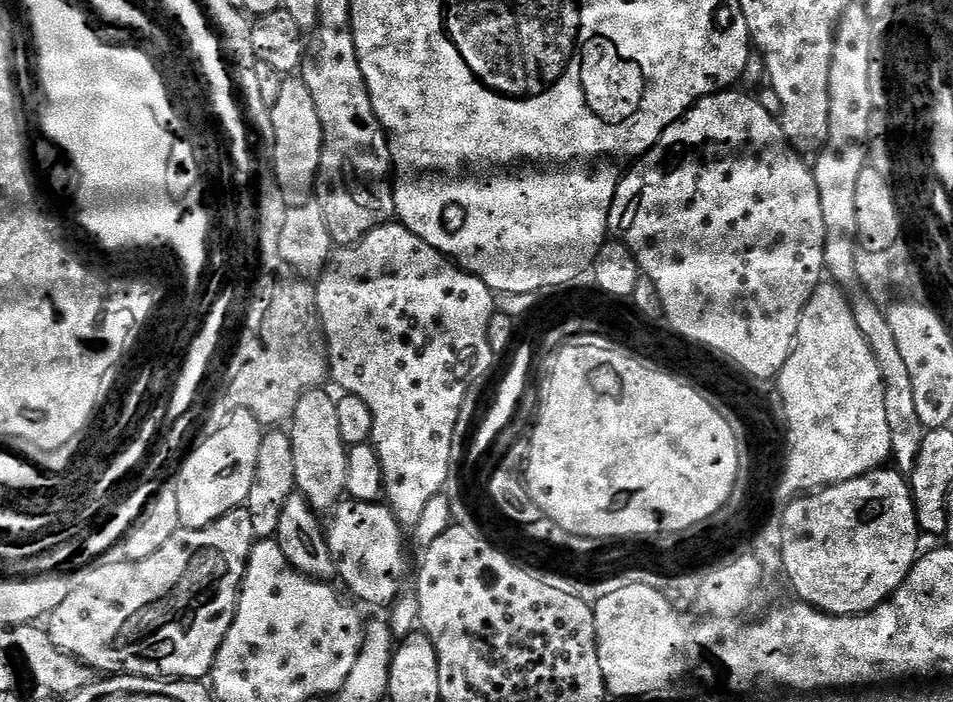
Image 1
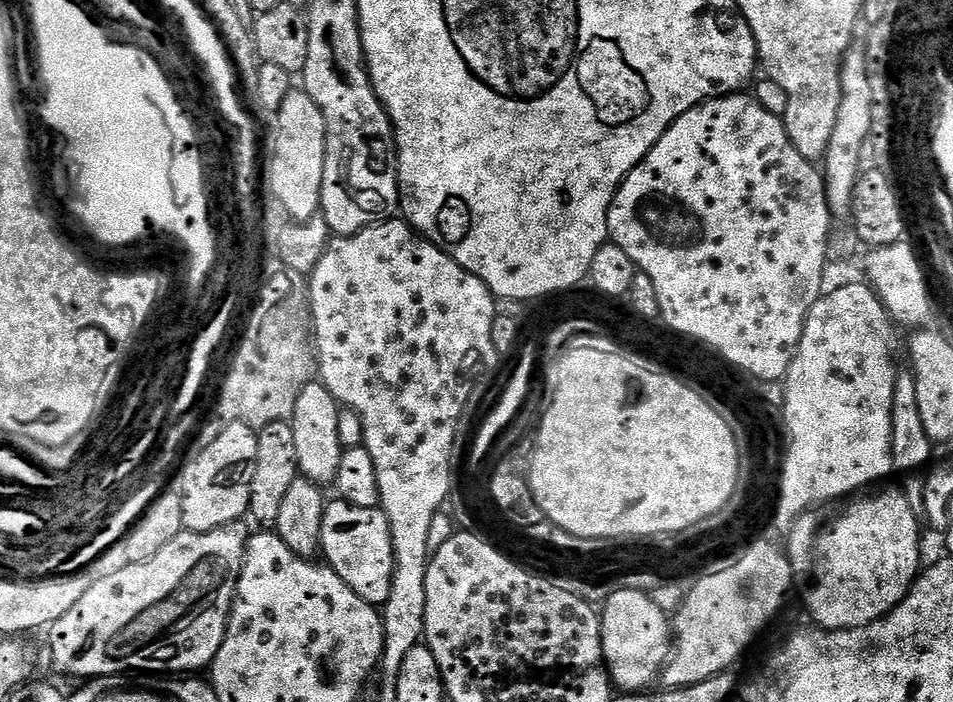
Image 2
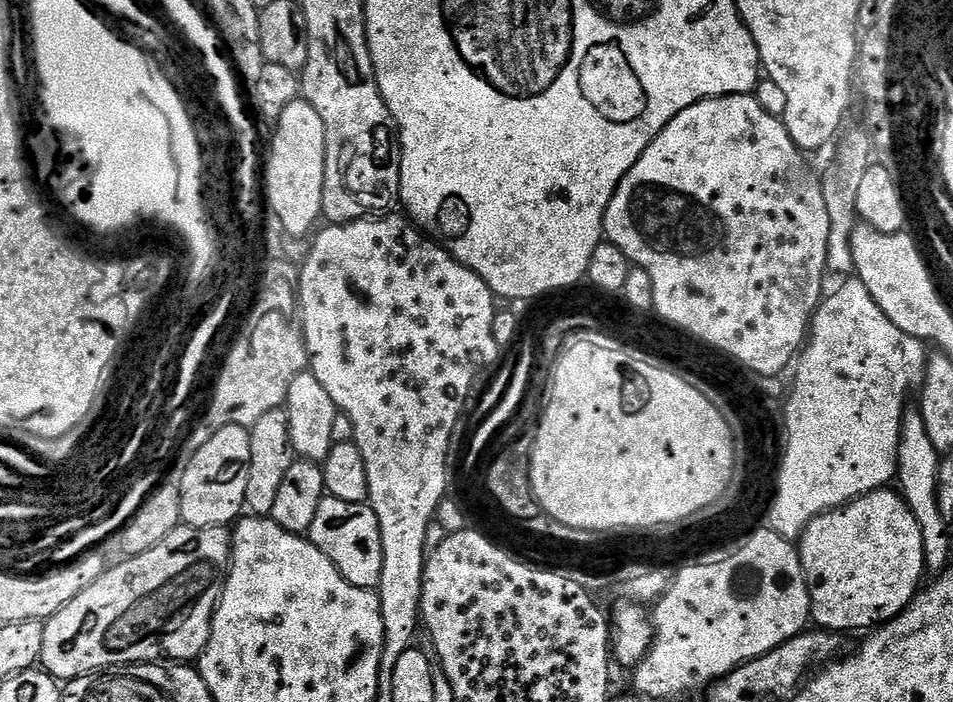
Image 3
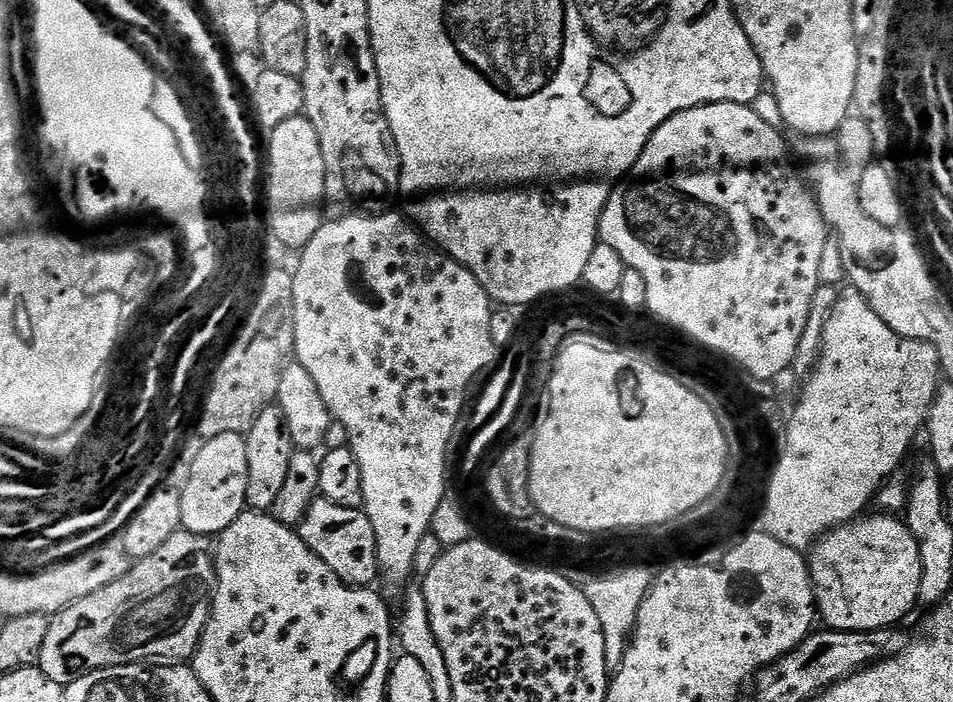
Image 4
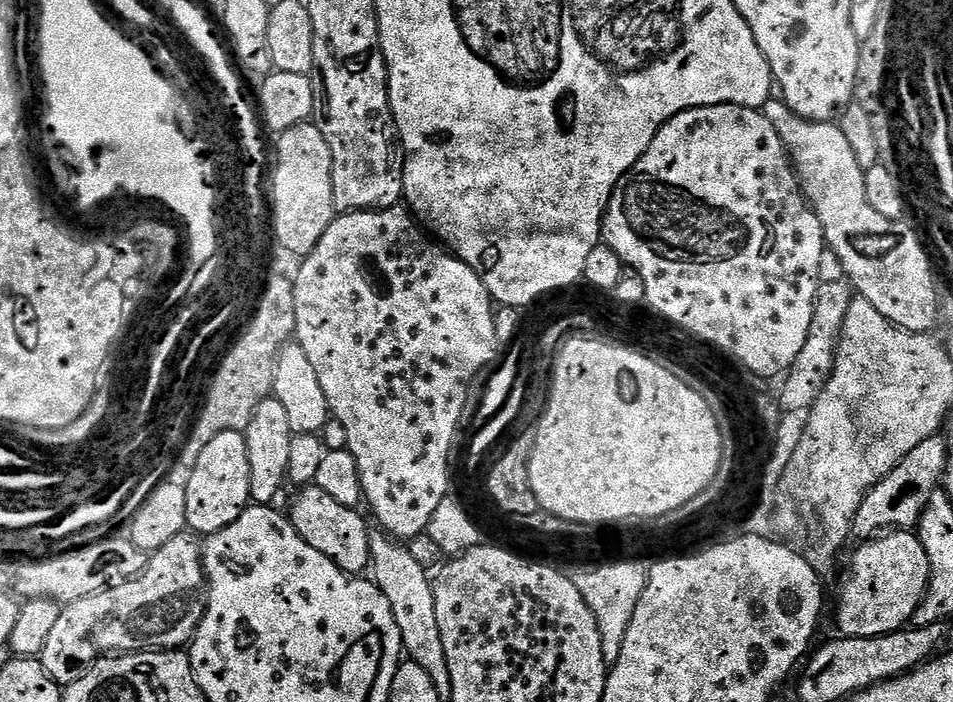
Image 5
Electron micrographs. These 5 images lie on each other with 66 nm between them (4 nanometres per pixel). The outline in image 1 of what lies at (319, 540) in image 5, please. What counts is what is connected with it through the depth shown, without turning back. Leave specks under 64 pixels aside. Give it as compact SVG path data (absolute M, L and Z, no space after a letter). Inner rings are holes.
M348 498L337 503L332 514L332 525L327 525L326 535L335 575L340 575L341 582L357 601L391 605L405 587L404 578L408 574L408 556L404 553L406 532L391 507L384 502L367 504Z

